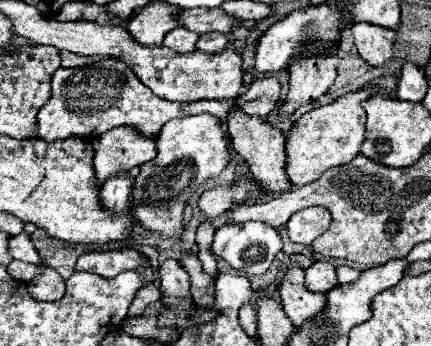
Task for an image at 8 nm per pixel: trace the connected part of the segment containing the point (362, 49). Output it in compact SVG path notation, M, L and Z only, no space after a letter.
M355 23L351 31L353 31L353 43L361 59L367 61L369 65L379 67L393 57L393 43L397 35L395 31L371 23Z

